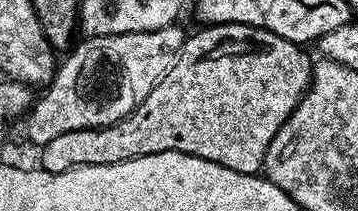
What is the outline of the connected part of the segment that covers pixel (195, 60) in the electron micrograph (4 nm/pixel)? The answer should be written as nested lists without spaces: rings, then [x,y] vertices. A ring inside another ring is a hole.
[[[213,23],[201,26],[199,29],[201,31],[196,31],[193,35],[191,32],[185,38],[180,50],[180,58],[176,60],[176,64],[170,68],[166,73],[166,77],[162,77],[162,81],[158,81],[156,88],[125,119],[119,119],[117,123],[111,123],[108,127],[74,129],[70,133],[62,133],[58,137],[54,137],[54,141],[50,141],[44,147],[39,148],[39,170],[48,171],[51,175],[57,175],[58,173],[66,173],[75,167],[114,165],[115,163],[130,161],[138,157],[146,157],[154,153],[177,151],[178,153],[193,155],[194,157],[202,157],[206,161],[214,161],[214,165],[222,165],[226,169],[234,169],[234,173],[257,174],[264,166],[266,149],[270,149],[270,141],[274,141],[274,133],[278,133],[278,129],[282,129],[282,125],[286,125],[290,113],[294,113],[294,109],[300,104],[300,98],[308,91],[308,83],[312,80],[313,60],[311,58],[308,59],[307,53],[304,52],[307,50],[302,49],[301,44],[286,41],[286,37],[278,37],[278,33],[270,33],[261,27],[251,27],[241,23]]]

